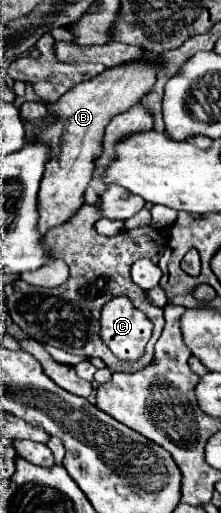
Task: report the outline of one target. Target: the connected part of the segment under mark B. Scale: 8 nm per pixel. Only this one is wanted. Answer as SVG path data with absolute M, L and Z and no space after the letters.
M134 59L128 63L120 63L116 67L104 69L94 79L80 83L70 93L62 95L54 105L48 105L50 113L56 115L54 123L48 123L44 131L38 133L38 139L52 145L50 163L46 163L46 171L38 191L38 233L48 233L54 227L68 223L76 211L82 207L84 189L90 183L94 159L100 155L102 131L106 123L118 113L128 111L134 103L138 103L156 83L162 63L158 59Z

